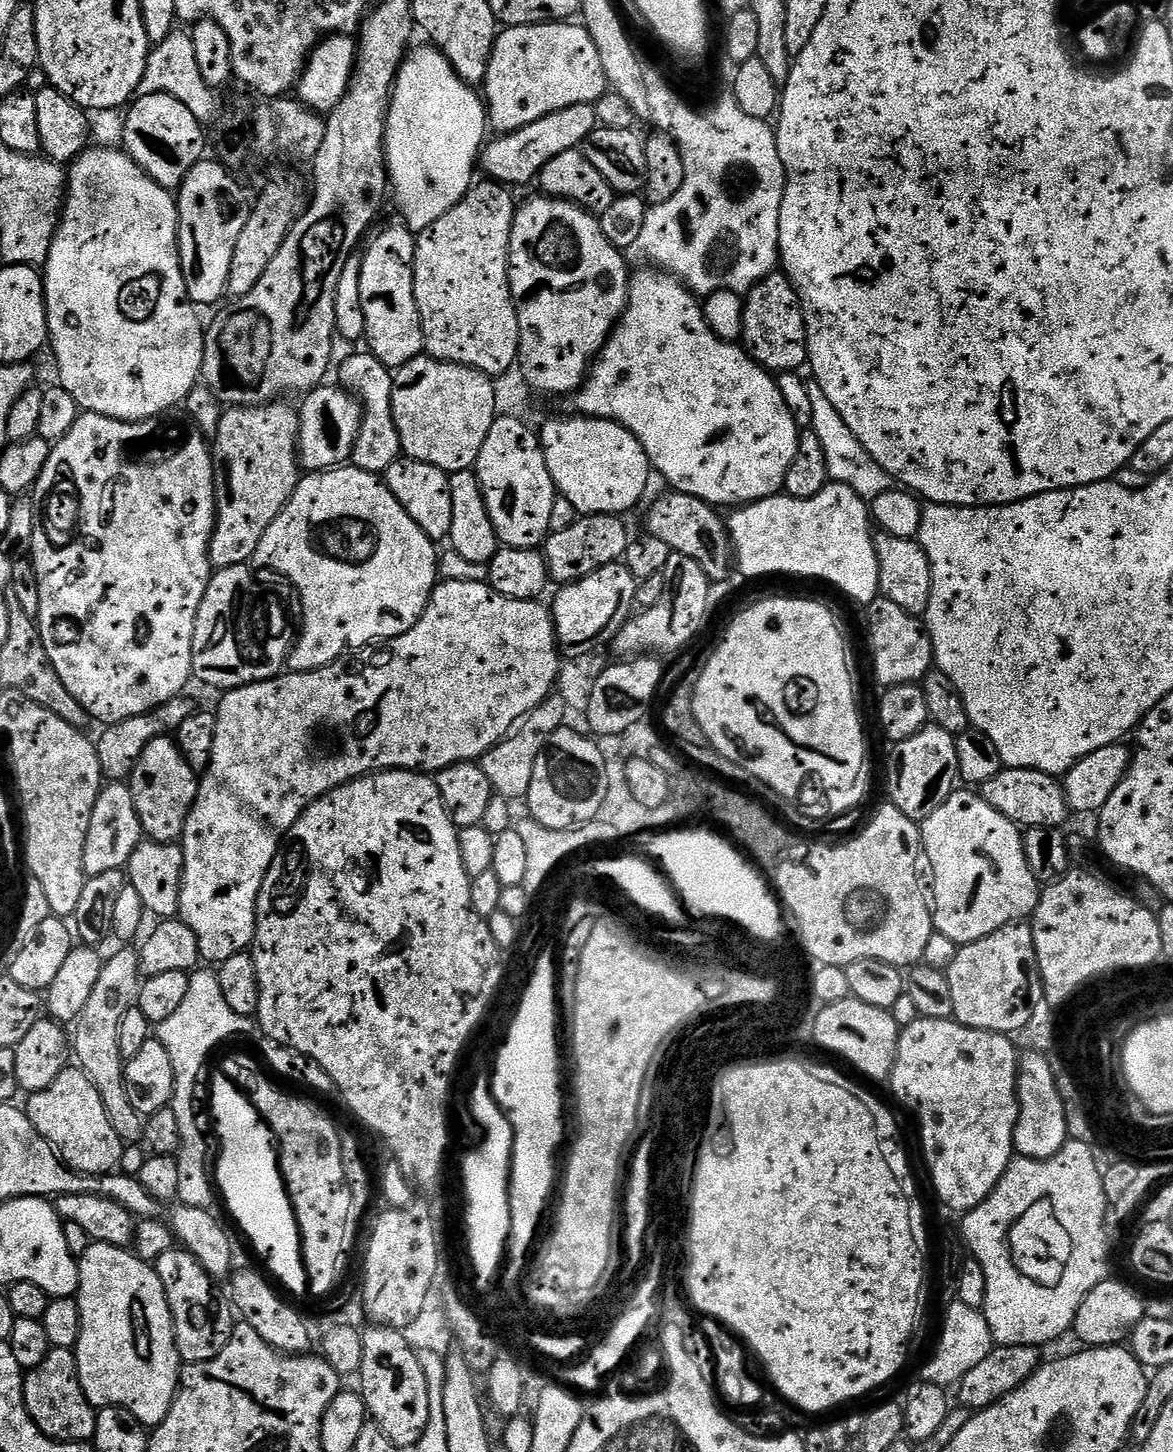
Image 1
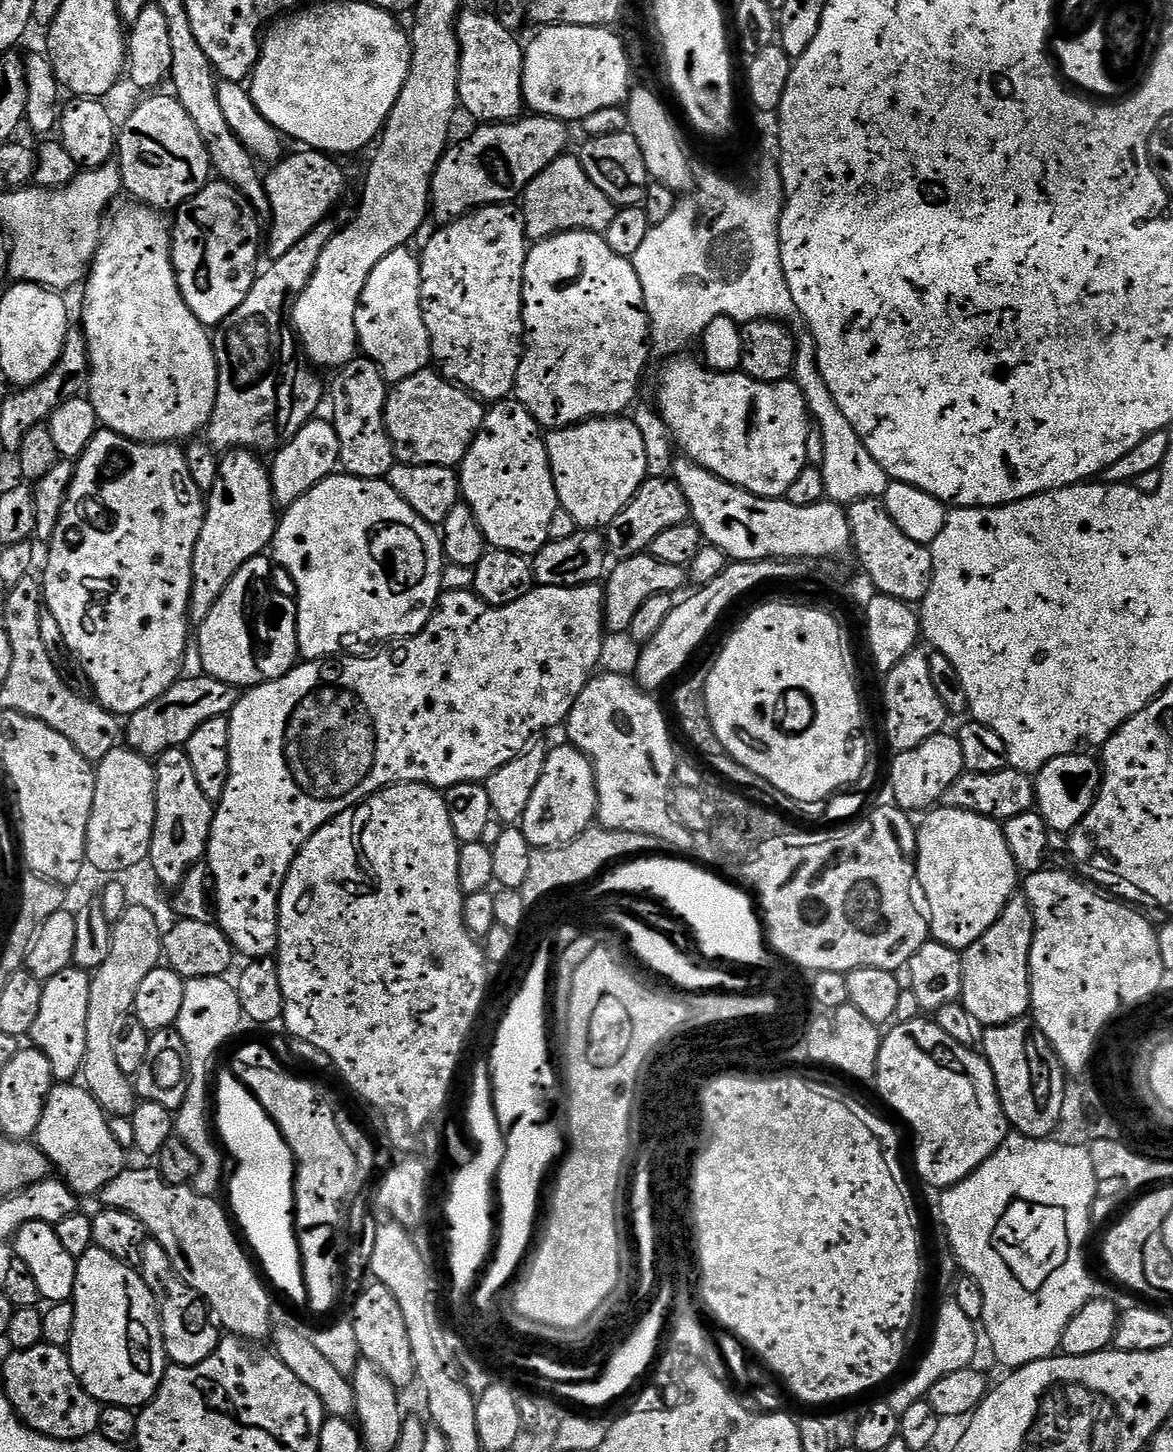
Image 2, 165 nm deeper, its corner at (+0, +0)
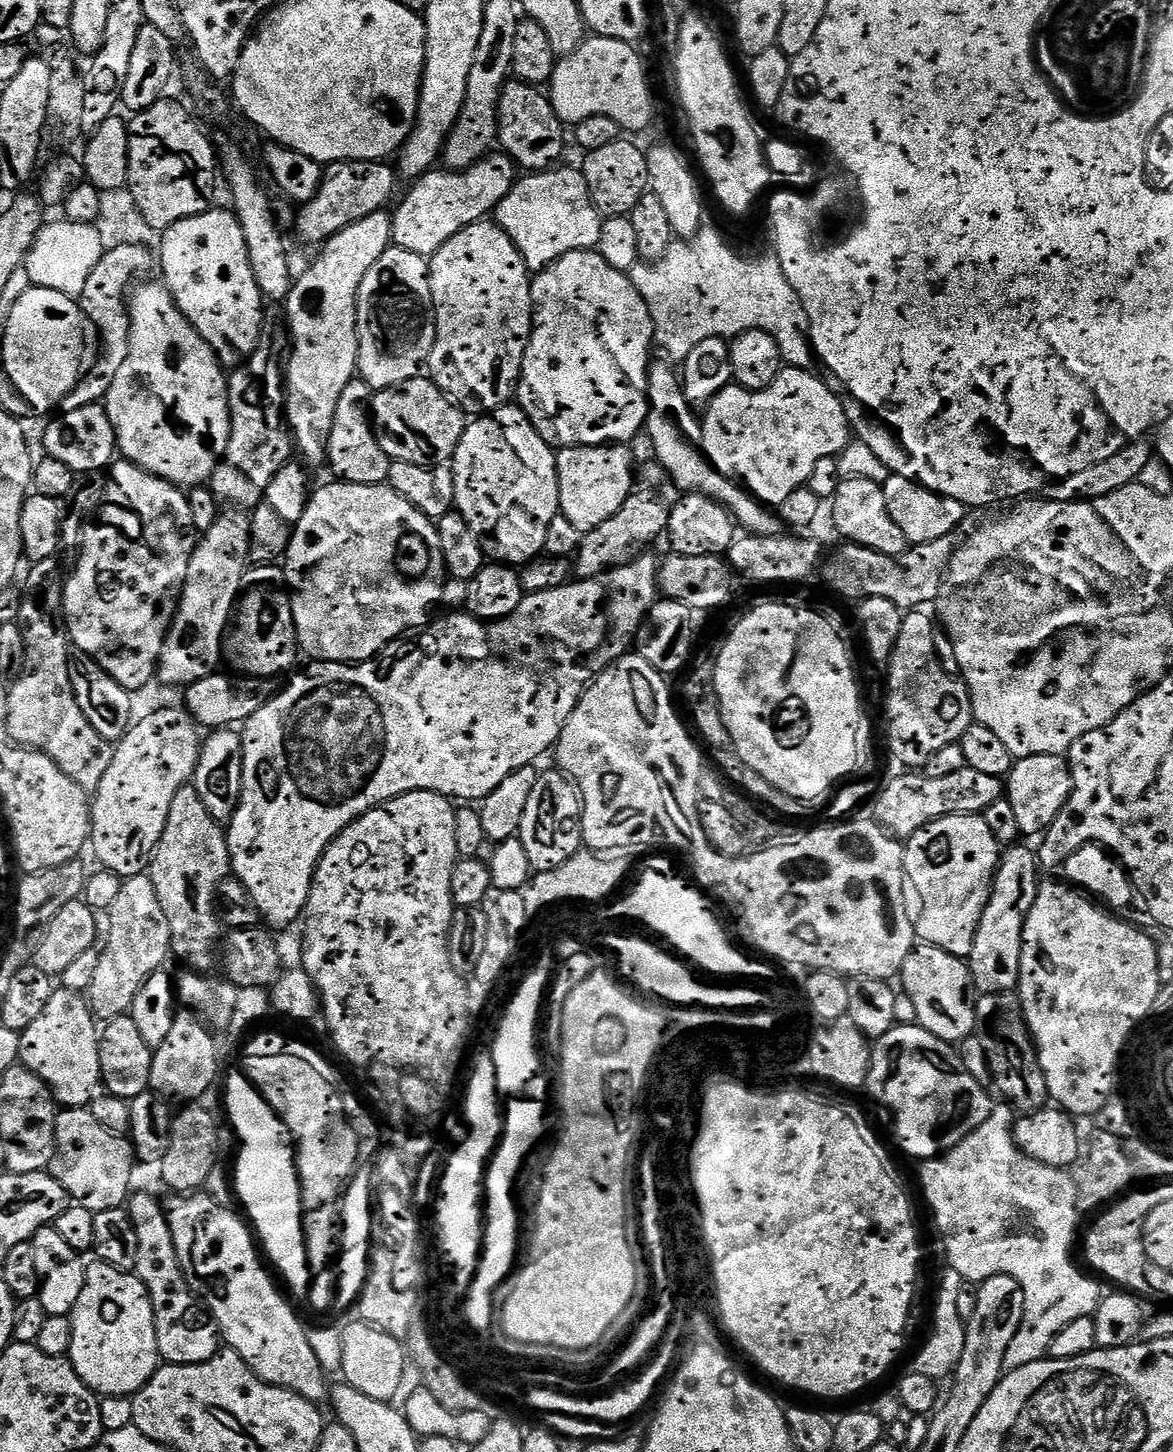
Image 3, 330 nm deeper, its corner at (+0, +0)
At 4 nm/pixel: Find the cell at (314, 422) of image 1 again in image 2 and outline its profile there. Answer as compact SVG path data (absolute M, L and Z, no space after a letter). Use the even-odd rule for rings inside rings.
M313 418L306 421L302 430L298 430L298 434L294 434L294 438L290 438L290 442L282 445L271 457L272 493L281 509L289 508L291 504L298 502L298 498L314 490L318 482L322 482L337 471L340 463L338 434L334 430L331 419L320 419Z

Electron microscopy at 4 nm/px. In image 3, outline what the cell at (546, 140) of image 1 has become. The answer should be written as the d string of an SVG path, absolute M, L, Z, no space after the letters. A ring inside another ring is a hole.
M506 154L483 156L477 164L459 170L429 170L415 181L392 218L392 244L430 258L458 230L495 213L518 179L518 166Z

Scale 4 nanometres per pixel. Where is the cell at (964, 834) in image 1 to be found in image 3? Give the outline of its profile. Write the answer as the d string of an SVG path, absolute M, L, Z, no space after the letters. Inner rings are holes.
M949 814L929 821L912 836L907 837L904 850L904 871L907 879L916 887L924 909L915 921L916 935L923 943L933 944L936 948L944 948L958 957L971 953L972 943L976 937L976 928L988 905L988 897L992 887L992 877L998 867L1001 845L997 844L990 826L986 826L980 814Z

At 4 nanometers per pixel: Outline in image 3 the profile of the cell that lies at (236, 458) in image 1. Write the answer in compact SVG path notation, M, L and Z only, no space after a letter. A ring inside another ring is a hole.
M228 510L217 515L211 524L199 537L196 549L192 552L190 566L186 570L186 582L180 595L180 604L176 607L176 617L168 628L168 633L162 646L162 654L158 665L158 680L164 684L181 684L187 686L198 682L207 676L217 675L216 668L226 656L226 633L234 616L238 597L245 587L244 574L249 571L252 555L252 521L243 511Z

